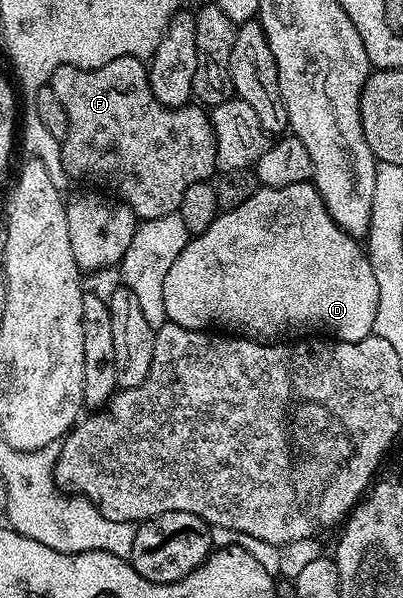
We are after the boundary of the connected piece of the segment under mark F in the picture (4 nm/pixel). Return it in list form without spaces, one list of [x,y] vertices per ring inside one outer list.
[[[118,57],[89,71],[62,65],[52,74],[50,86],[54,97],[58,97],[66,109],[68,137],[60,145],[65,175],[69,180],[93,183],[96,186],[93,188],[114,193],[115,198],[133,211],[137,220],[177,214],[182,205],[182,193],[186,193],[190,185],[207,183],[217,174],[216,138],[209,112],[200,105],[162,105],[152,95],[148,67],[141,60]]]

